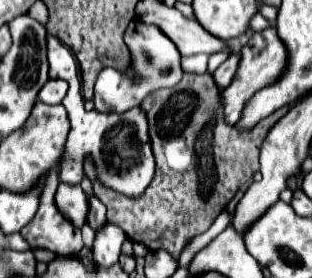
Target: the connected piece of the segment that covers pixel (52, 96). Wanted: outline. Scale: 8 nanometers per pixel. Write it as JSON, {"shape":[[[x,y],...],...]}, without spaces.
{"shape":[[[50,79],[42,89],[40,89],[40,101],[48,103],[48,105],[58,105],[62,103],[64,95],[68,91],[68,83],[60,81],[60,79]]]}

